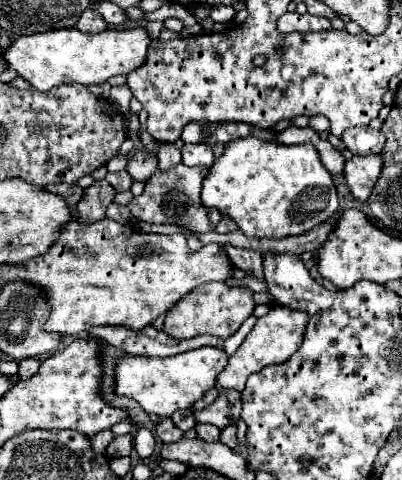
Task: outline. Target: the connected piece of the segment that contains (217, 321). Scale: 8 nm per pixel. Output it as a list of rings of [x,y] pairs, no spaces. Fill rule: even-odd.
[[[226,283],[200,285],[200,289],[194,289],[192,295],[184,297],[184,301],[180,301],[180,305],[176,305],[172,313],[168,313],[168,317],[164,319],[164,333],[174,339],[192,339],[196,335],[228,339],[252,315],[256,305],[252,295],[254,293],[248,287],[230,287]]]

